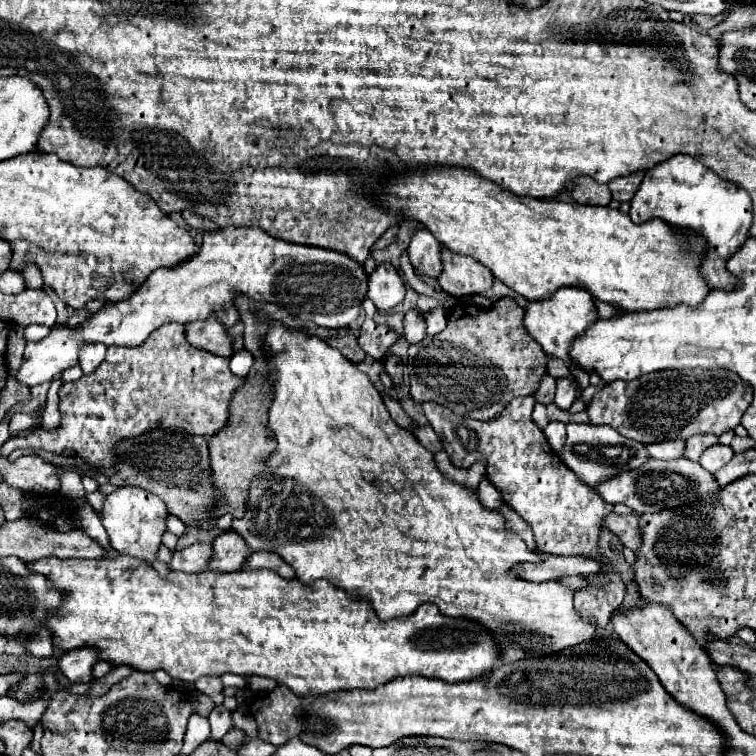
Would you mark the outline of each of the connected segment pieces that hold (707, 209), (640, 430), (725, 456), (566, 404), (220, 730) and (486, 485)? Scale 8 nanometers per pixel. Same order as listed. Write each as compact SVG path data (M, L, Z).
M674 154L662 164L646 170L642 184L630 202L630 220L634 224L642 224L652 218L662 218L676 228L690 228L702 234L710 244L708 256L702 266L710 286L732 288L736 284L736 280L726 270L726 260L714 258L730 258L742 246L742 240L748 238L748 228L752 222L752 202L746 190L730 184L728 180L722 180L696 158Z
M658 370L630 382L608 382L588 402L586 414L590 424L612 426L622 436L644 444L676 438L686 440L706 432L720 436L722 432L736 428L752 402L750 384L742 382L742 378L730 370L700 370L700 374L694 372L694 378L696 382L690 374L678 370Z
M716 444L704 450L704 454L700 456L700 464L708 470L708 472L718 472L722 466L726 466L732 460L734 452L730 446L724 444Z
M560 378L560 380L556 382L556 398L554 398L554 402L556 402L560 408L568 410L568 408L572 406L574 398L576 398L576 392L574 392L572 382L570 382L568 378Z
M216 706L210 716L210 728L212 728L212 734L210 738L212 740L222 740L222 736L232 728L232 720L230 720L230 712L224 708L224 706Z
M482 480L480 484L478 484L478 500L480 500L480 504L484 506L484 508L488 508L488 510L498 510L504 502L502 502L502 498L500 498L500 492L488 482L488 480Z

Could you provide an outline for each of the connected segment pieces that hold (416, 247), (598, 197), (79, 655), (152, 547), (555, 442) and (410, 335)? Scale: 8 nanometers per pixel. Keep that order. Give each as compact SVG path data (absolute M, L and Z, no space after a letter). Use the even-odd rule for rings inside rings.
M420 228L412 234L408 256L410 256L412 266L430 278L438 278L438 274L442 272L440 242L426 228Z
M578 178L568 192L578 204L608 204L612 198L608 186L598 184L592 178Z
M74 648L60 658L60 670L72 682L92 682L92 668L100 660L94 648Z
M120 486L116 488L112 494L106 496L102 510L100 510L100 518L102 524L110 536L110 544L120 552L120 554L128 554L134 556L138 560L148 560L154 562L154 554L162 542L162 532L166 530L166 520L168 512L164 502L150 494L148 490L136 488L136 486Z
M550 422L546 428L544 428L544 434L552 446L554 452L562 450L562 442L566 440L566 428L564 428L564 422Z
M408 310L404 314L404 338L408 344L416 344L426 336L426 322L424 314L418 310Z

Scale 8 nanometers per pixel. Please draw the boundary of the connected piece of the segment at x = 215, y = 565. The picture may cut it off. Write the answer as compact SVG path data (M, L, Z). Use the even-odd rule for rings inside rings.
M222 532L212 540L212 558L208 562L208 568L218 572L242 570L242 564L248 554L250 548L236 532Z

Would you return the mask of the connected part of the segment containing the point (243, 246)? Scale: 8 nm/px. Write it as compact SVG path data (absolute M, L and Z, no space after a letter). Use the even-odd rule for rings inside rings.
M220 228L218 232L206 232L198 254L178 266L154 270L130 298L104 302L104 306L82 324L52 328L44 340L26 344L19 378L30 387L52 382L62 370L80 364L78 354L84 346L96 342L106 346L140 346L152 330L166 322L186 324L216 312L222 324L234 326L238 322L238 310L232 300L234 292L242 292L254 300L274 302L292 316L318 326L346 328L362 310L368 276L364 266L358 266L358 262L344 252L276 240L258 228Z

